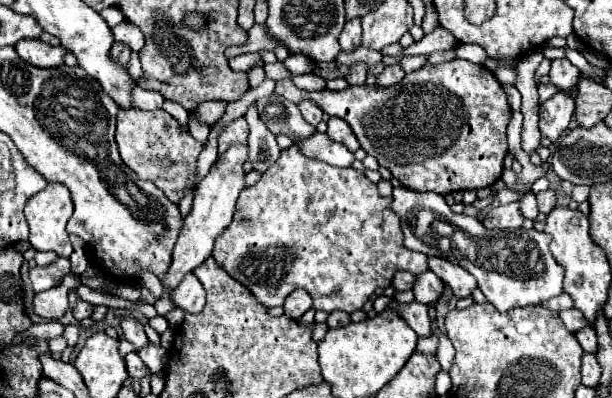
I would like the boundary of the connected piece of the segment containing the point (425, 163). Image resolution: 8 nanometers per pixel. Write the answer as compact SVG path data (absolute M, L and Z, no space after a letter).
M453 59L441 65L425 65L405 75L391 87L361 85L347 87L345 91L325 89L319 93L297 89L291 77L285 77L277 81L275 93L293 103L311 99L327 115L345 119L357 135L361 147L373 155L381 167L387 167L395 179L413 191L435 191L439 195L447 195L459 189L483 189L491 187L503 173L503 159L507 155L505 129L511 119L511 107L507 103L507 95L501 89L501 83L483 65L475 65L465 59Z

